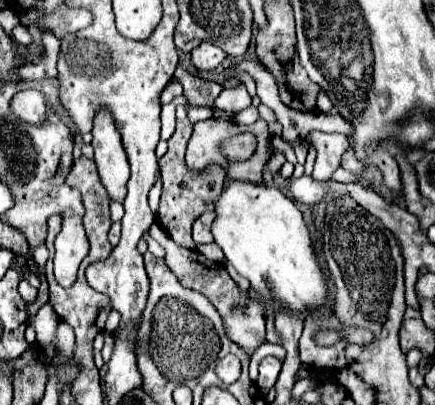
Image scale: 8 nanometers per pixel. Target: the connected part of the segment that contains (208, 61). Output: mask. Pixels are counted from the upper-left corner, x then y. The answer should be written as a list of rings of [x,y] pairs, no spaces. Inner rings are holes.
[[[201,42],[197,48],[191,50],[191,60],[197,70],[209,72],[209,70],[215,70],[225,60],[225,52],[215,44]]]

